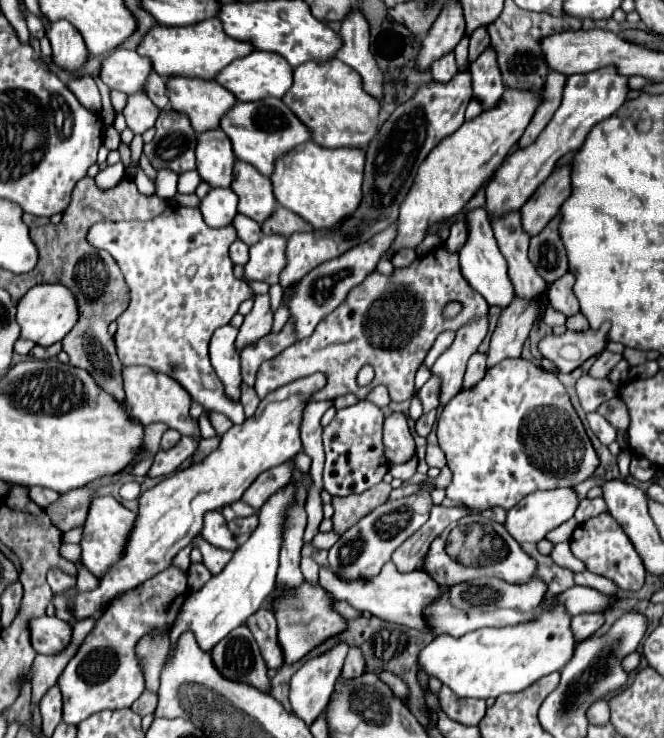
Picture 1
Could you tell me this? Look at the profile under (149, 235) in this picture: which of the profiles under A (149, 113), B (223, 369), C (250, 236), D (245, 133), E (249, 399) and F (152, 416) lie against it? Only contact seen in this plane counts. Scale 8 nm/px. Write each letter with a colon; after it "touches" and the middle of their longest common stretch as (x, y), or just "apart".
A: apart
B: touches (213, 368)
C: touches (236, 230)
D: apart
E: touches (243, 408)
F: touches (164, 374)

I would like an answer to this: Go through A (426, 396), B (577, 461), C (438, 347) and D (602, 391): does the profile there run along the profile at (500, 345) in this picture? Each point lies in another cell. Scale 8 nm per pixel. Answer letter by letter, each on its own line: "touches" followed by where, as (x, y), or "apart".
A: apart
B: touches (502, 361)
C: apart
D: apart

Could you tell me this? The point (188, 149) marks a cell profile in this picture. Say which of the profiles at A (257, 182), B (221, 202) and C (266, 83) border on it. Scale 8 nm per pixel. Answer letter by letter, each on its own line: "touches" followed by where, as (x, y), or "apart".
A: apart
B: apart
C: apart

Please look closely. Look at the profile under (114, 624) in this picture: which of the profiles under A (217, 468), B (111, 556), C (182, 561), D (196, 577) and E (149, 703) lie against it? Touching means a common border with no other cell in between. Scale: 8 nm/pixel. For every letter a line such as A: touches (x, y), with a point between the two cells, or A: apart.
A: touches (148, 579)
B: apart
C: touches (178, 568)
D: touches (187, 582)
E: touches (137, 698)

